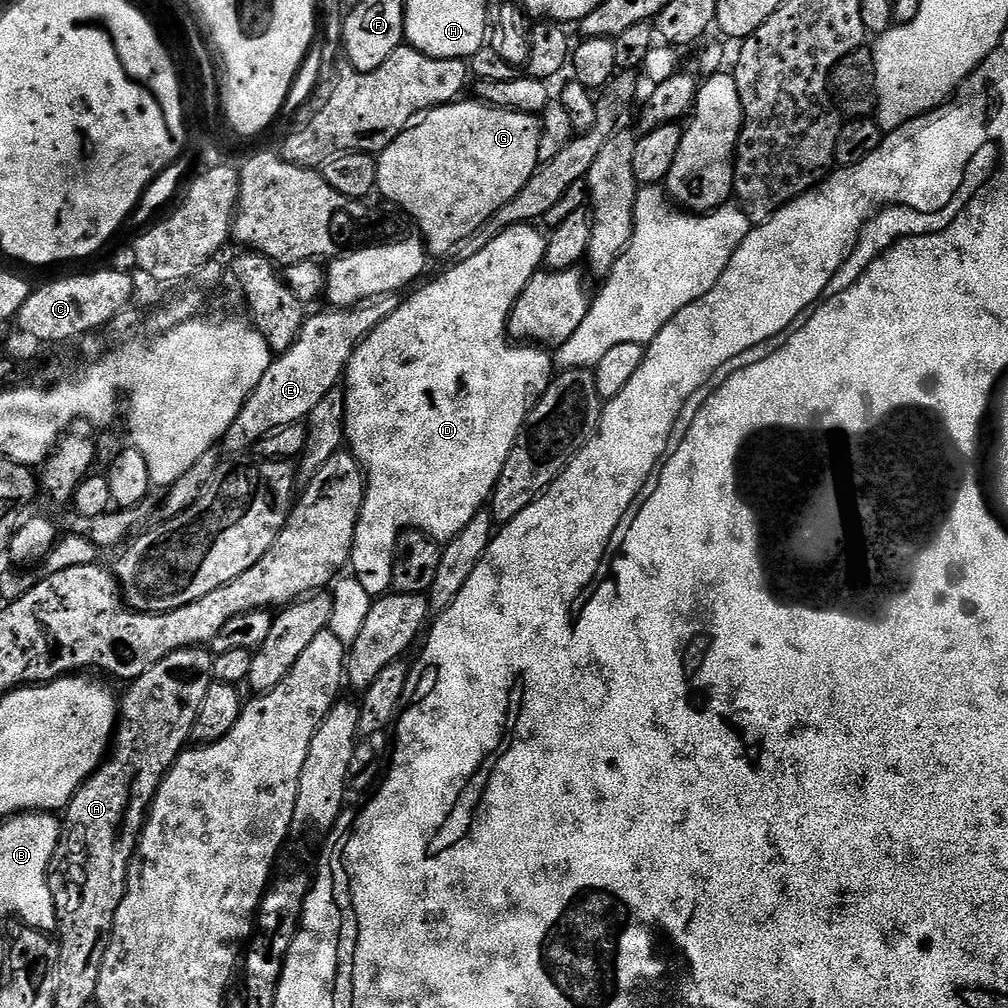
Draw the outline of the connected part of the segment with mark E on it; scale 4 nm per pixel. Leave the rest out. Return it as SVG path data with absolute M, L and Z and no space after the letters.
M389 294L350 308L329 307L328 312L316 312L313 316L311 313L300 327L296 341L273 359L266 374L262 374L262 382L246 398L238 418L224 432L223 447L232 452L244 452L247 448L249 451L270 430L307 418L310 410L341 383L353 350L391 312L398 310L400 301L399 295Z

